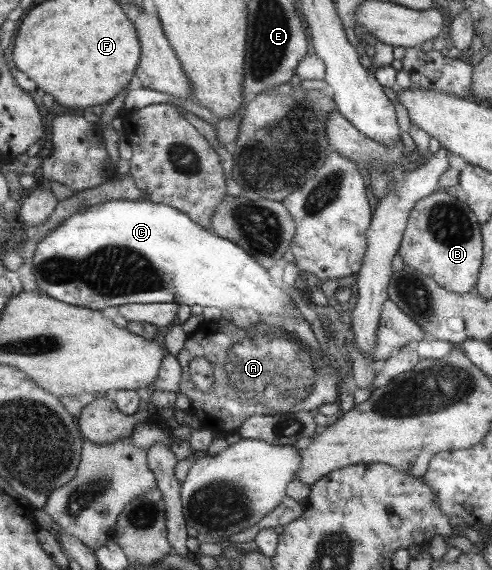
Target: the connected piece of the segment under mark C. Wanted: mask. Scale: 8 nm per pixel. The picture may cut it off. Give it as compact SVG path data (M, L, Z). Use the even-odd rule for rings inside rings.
M109 200L105 204L97 204L89 207L84 213L74 215L67 218L59 228L55 228L47 238L42 241L30 251L30 258L33 262L34 273L38 280L38 285L41 288L41 293L48 294L50 297L55 297L55 300L63 301L67 304L75 306L106 310L108 307L115 308L116 306L135 303L135 304L149 304L149 303L175 303L185 304L185 306L213 306L227 315L232 311L241 308L243 311L250 311L259 314L276 314L283 316L286 312L300 313L299 310L293 306L292 298L285 294L282 287L277 288L275 284L271 284L265 268L262 267L247 253L240 245L236 245L234 241L227 240L224 237L215 235L207 229L204 229L197 222L193 222L185 213L179 212L179 209L171 208L167 204L155 204L149 200Z

